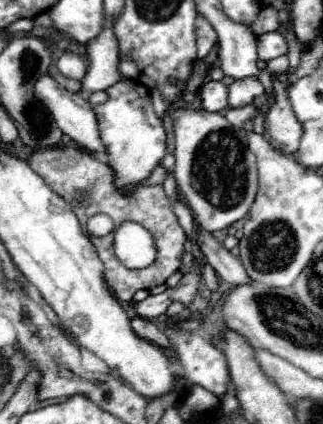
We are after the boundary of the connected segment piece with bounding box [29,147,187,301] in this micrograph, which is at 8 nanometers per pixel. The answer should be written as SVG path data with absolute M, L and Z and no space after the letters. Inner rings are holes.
M53 147L53 149L37 151L31 155L29 165L37 175L41 175L45 179L45 183L57 195L61 195L69 203L69 207L73 209L73 213L77 215L81 225L85 225L91 215L105 213L115 221L115 227L125 221L135 221L153 235L155 247L157 247L157 259L145 269L127 269L125 265L121 265L117 261L117 257L113 253L113 233L109 233L107 237L91 237L91 243L95 245L95 249L105 265L107 285L111 287L111 291L117 295L119 301L131 301L139 289L153 289L155 285L165 283L167 277L173 275L181 267L181 257L185 251L183 245L185 245L187 235L185 235L183 227L179 225L161 185L141 185L135 189L133 195L125 197L113 185L113 171L107 163L101 163L93 155L73 149L73 147L65 147L65 149Z

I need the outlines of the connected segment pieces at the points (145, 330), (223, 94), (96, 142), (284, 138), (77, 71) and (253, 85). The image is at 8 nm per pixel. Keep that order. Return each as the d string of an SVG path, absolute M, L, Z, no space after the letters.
M135 317L135 319L131 321L131 327L133 327L133 331L135 331L139 337L151 341L153 345L157 345L157 347L161 347L161 349L169 349L169 347L171 347L165 331L161 331L155 323L151 323L151 321L147 321L147 319Z
M207 81L201 87L201 103L207 111L223 111L227 107L227 85L223 81Z
M49 75L37 79L37 83L33 85L33 93L41 103L45 103L65 135L77 141L83 149L105 153L105 145L99 139L95 113L81 93L69 93Z
M277 81L273 83L275 87L275 105L269 109L265 117L265 139L276 149L285 154L296 152L299 148L303 127L293 115L289 97L287 97L287 87Z
M65 51L59 61L57 61L57 69L69 77L69 79L77 79L81 81L85 77L85 71L87 71L87 63L83 57L79 57L77 53L71 53L71 51Z
M237 79L229 85L229 107L249 105L255 97L263 93L265 89L259 79Z

